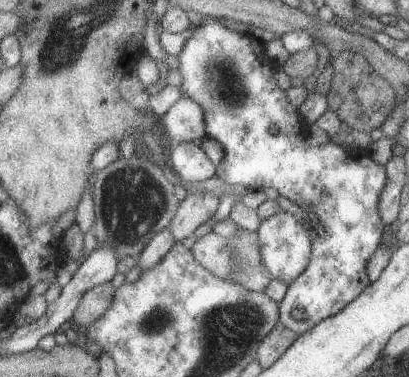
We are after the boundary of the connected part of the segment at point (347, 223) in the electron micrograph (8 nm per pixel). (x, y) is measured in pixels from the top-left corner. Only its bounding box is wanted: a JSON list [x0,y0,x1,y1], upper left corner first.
[176,17,385,335]

